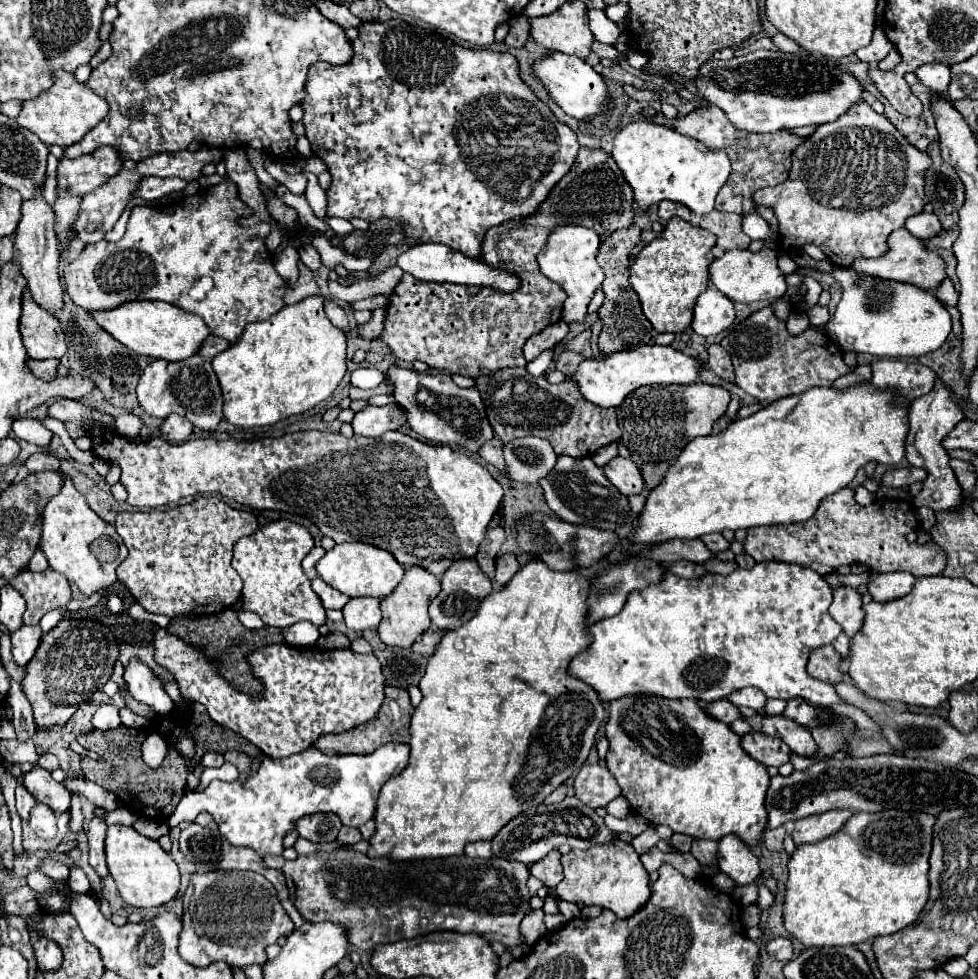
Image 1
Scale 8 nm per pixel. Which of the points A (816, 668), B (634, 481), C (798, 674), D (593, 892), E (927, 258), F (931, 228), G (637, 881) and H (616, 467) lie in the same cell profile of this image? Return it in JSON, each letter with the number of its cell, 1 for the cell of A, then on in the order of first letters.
{"A":1,"B":2,"C":3,"D":4,"E":5,"F":6,"G":4,"H":2}

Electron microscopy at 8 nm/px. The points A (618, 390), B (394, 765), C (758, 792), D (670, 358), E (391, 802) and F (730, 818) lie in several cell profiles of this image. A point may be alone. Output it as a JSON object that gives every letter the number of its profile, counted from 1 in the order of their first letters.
{"A":1,"B":2,"C":3,"D":1,"E":4,"F":3}

